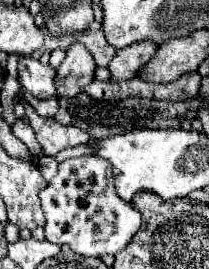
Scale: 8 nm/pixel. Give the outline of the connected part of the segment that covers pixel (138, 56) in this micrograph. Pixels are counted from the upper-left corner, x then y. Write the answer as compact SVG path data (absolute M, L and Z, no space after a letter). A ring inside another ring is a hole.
M134 43L130 47L118 49L114 59L110 61L110 81L118 83L124 79L136 77L138 69L148 63L148 59L154 55L156 45L154 43Z

